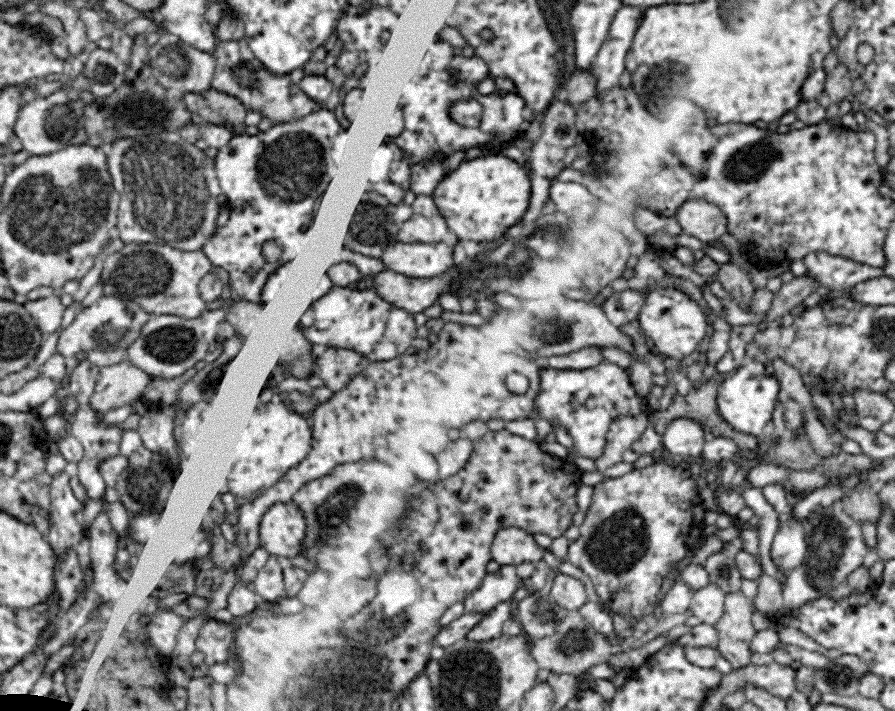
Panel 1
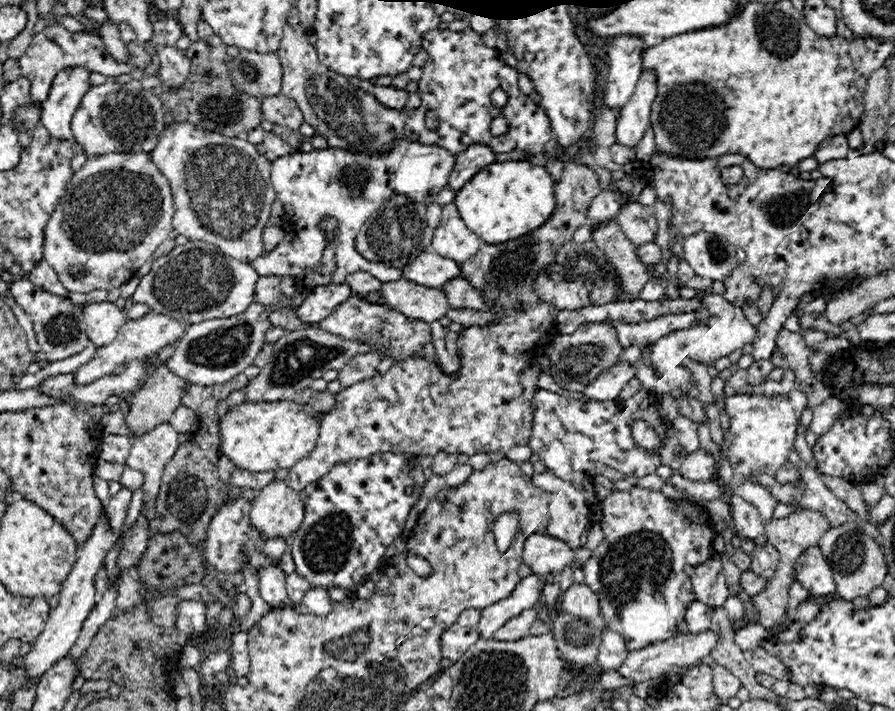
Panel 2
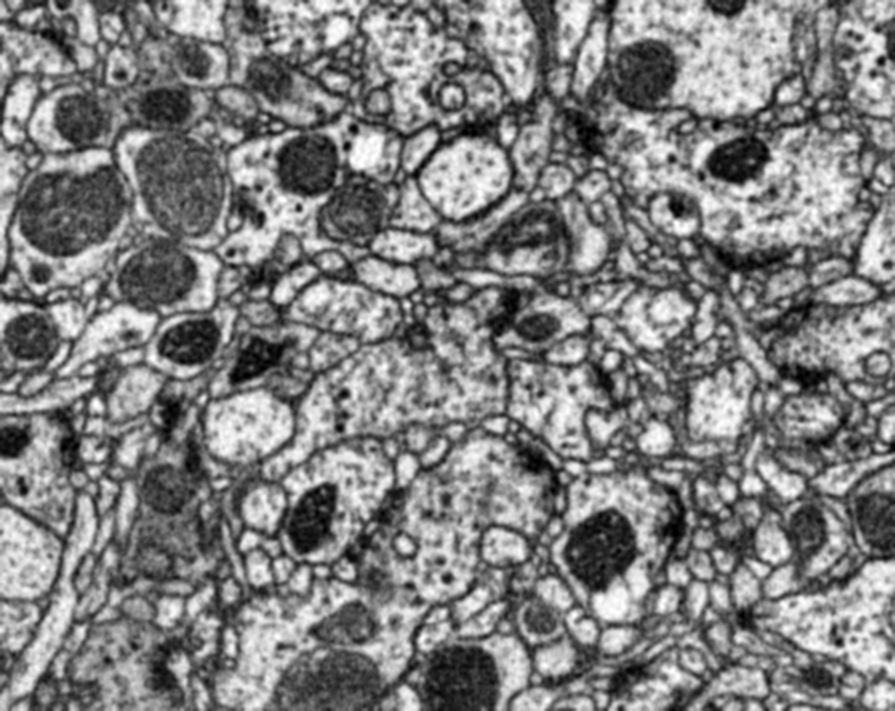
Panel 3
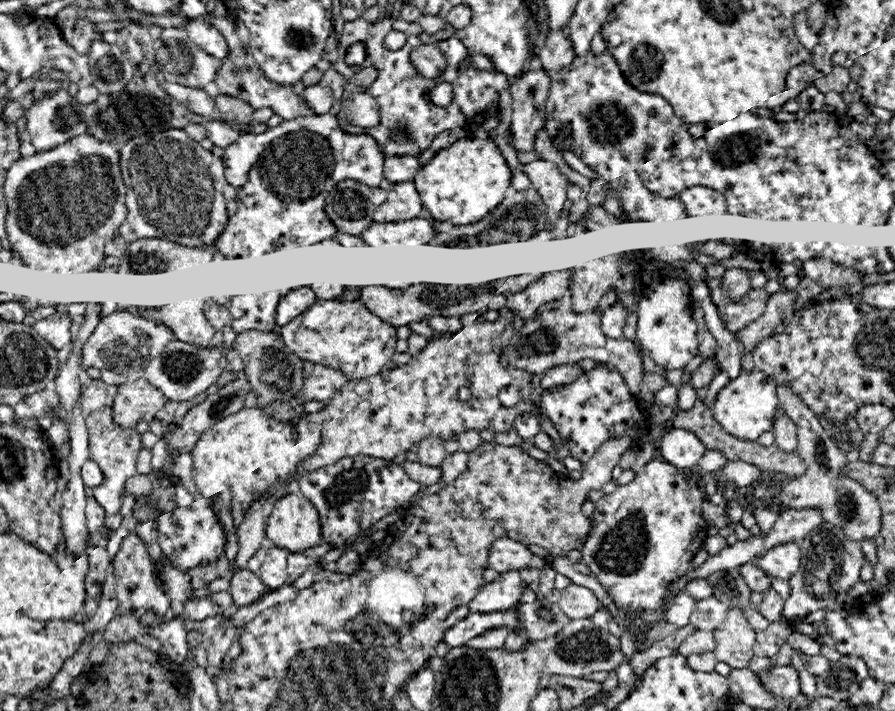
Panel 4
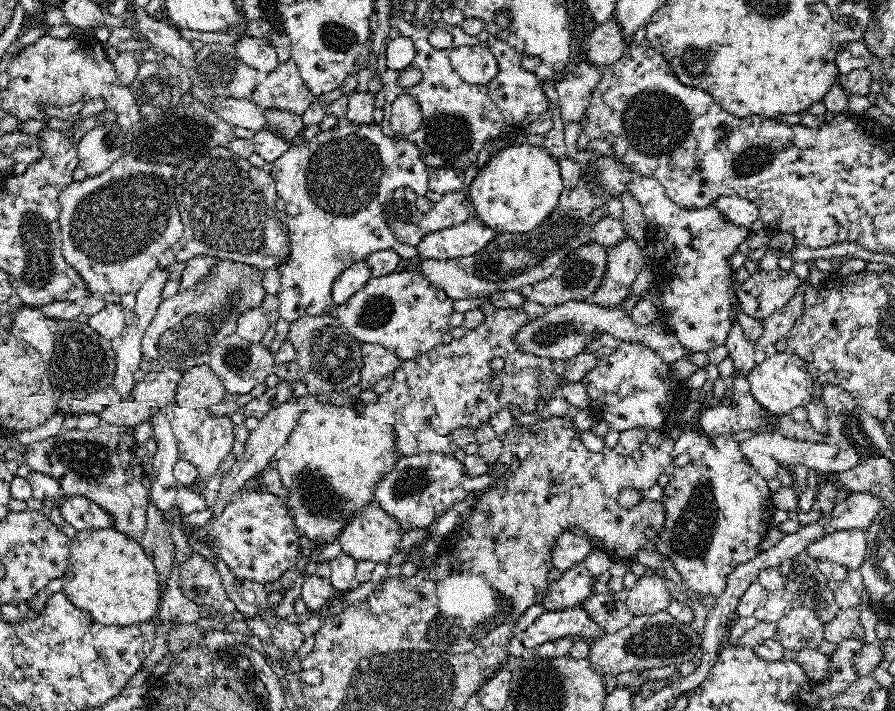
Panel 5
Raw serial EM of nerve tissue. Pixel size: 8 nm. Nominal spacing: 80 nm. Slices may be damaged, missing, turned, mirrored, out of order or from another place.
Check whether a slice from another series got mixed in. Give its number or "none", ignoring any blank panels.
none

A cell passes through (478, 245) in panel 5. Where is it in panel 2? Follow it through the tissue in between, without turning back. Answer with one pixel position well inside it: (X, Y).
(429, 269)

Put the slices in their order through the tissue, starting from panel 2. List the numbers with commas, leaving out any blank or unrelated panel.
2, 3, 1, 4, 5

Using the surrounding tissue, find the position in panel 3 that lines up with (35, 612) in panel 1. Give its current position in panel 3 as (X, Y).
(45, 608)

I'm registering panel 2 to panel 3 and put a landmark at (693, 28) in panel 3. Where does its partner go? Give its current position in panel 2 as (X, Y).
(748, 75)

